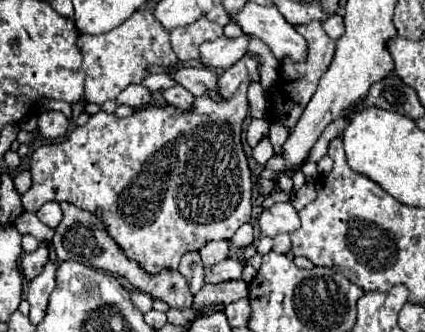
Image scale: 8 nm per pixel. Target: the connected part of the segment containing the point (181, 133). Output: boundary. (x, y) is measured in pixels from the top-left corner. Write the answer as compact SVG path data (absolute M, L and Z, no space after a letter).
M244 55L238 63L234 63L230 69L226 69L224 75L218 77L216 93L220 95L220 101L214 101L208 95L200 95L200 97L194 97L194 105L190 109L186 109L186 111L180 111L174 105L146 105L146 107L134 109L132 115L122 117L122 119L116 117L114 113L98 111L96 115L90 117L90 121L84 127L76 127L62 143L60 141L58 143L48 143L48 145L38 147L32 153L32 159L30 159L32 189L22 195L22 209L30 211L30 213L36 213L48 201L56 201L56 203L68 201L68 203L84 209L84 211L94 213L104 223L108 235L124 251L124 255L128 259L136 261L138 267L142 271L146 271L148 275L158 275L164 269L176 271L184 253L200 251L210 241L222 241L222 239L228 241L228 239L232 239L232 235L238 231L238 227L248 223L250 217L252 217L252 175L250 175L248 159L246 159L246 153L244 153L244 147L242 147L242 121L244 121L246 113L248 113L248 101L246 101L248 83L250 81L258 81L258 79L260 79L258 77L258 63L250 55Z

